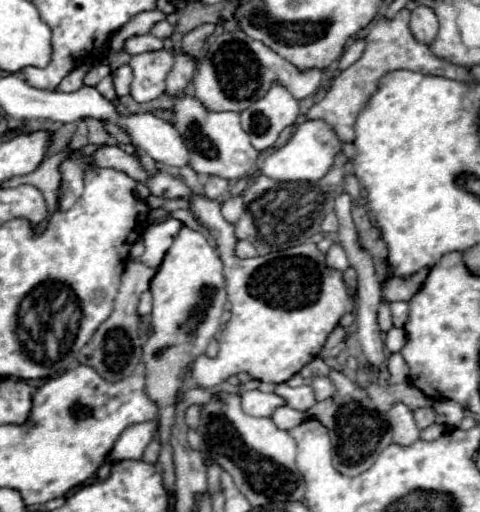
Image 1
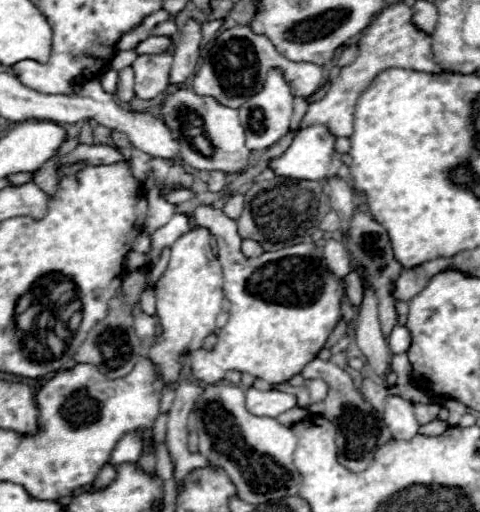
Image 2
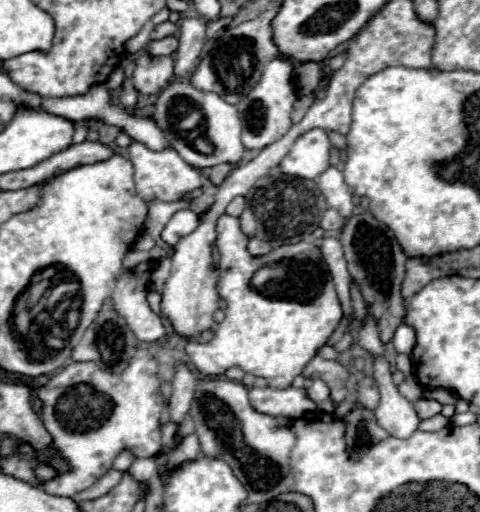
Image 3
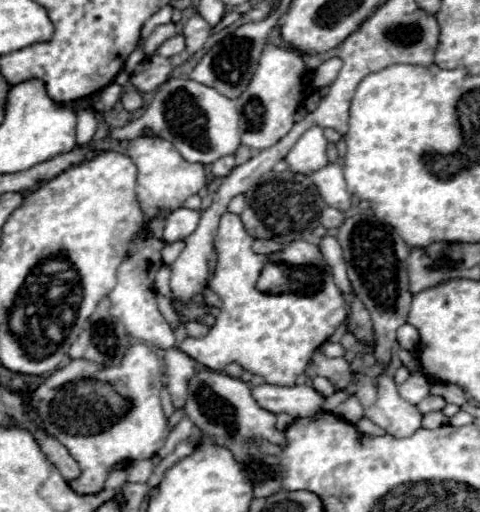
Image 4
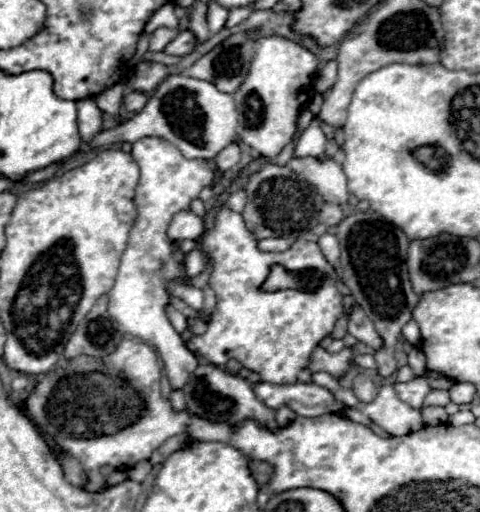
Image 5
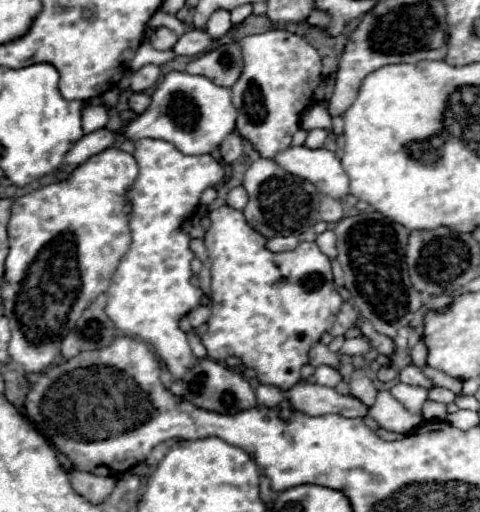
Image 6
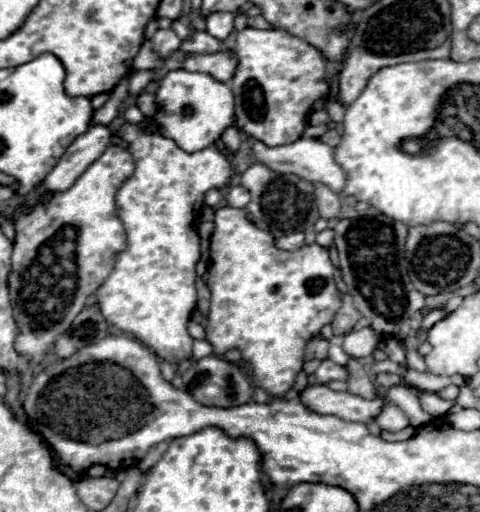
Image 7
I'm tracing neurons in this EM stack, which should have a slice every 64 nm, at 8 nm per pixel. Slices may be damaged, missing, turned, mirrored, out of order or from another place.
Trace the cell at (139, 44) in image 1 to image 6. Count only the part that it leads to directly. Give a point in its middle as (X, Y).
(194, 43)

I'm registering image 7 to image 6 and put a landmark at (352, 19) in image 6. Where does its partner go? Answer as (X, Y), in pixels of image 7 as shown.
(352, 19)

